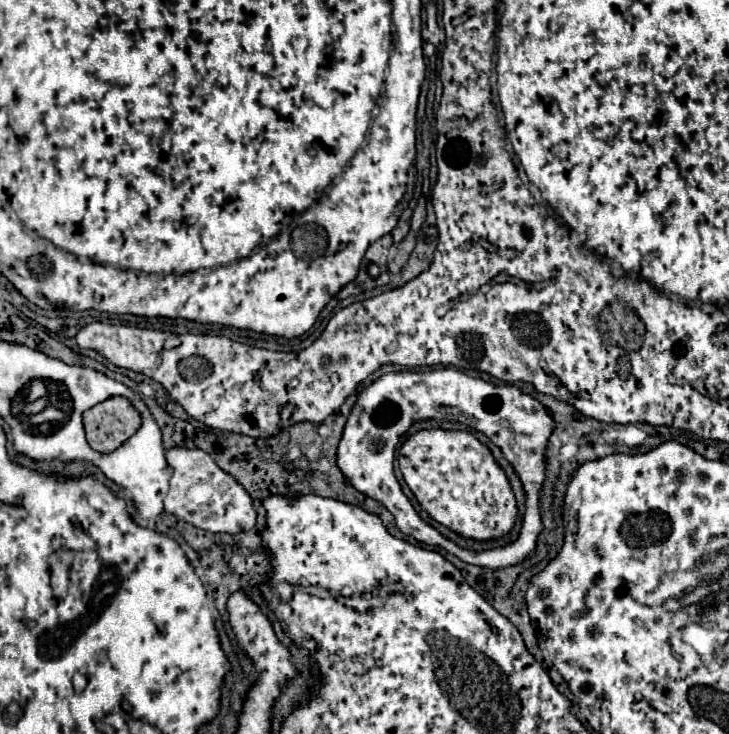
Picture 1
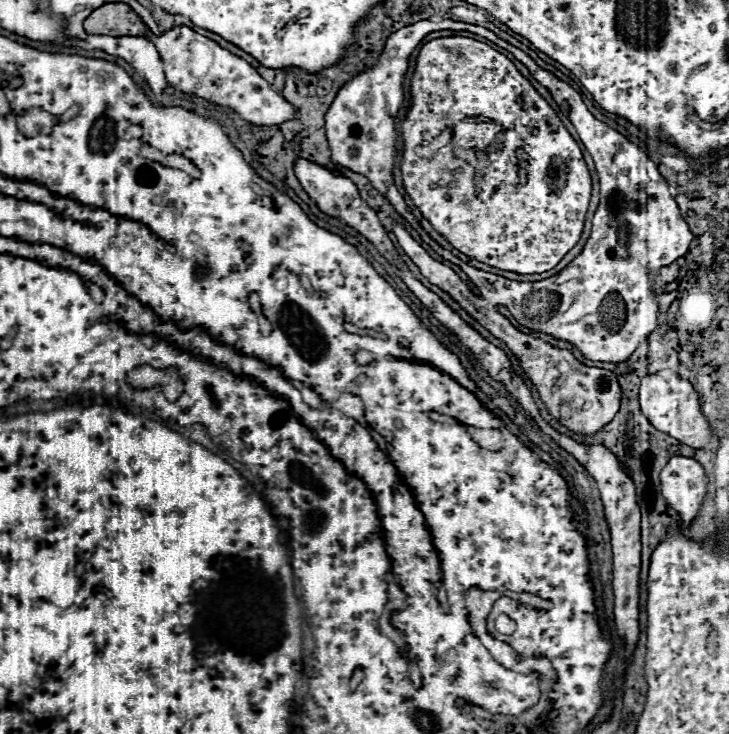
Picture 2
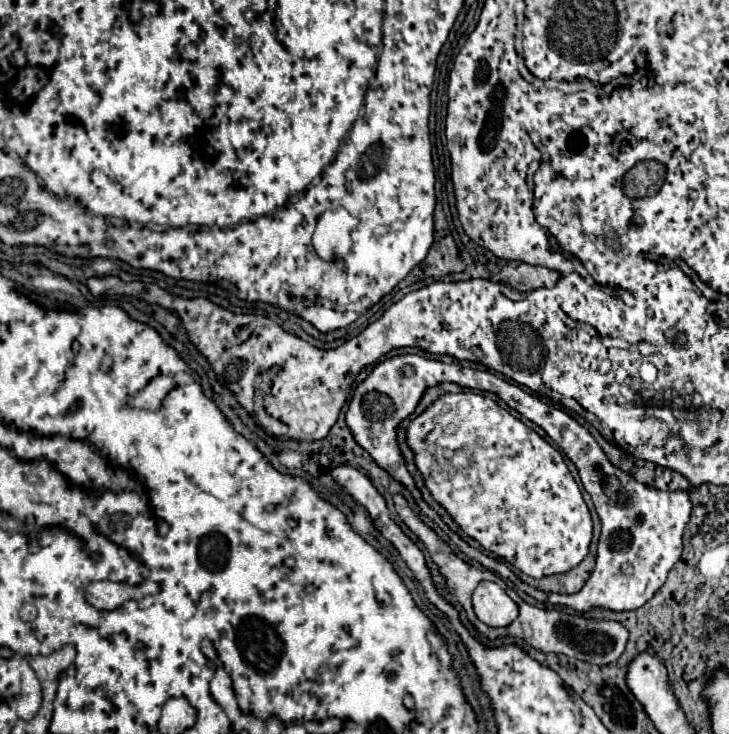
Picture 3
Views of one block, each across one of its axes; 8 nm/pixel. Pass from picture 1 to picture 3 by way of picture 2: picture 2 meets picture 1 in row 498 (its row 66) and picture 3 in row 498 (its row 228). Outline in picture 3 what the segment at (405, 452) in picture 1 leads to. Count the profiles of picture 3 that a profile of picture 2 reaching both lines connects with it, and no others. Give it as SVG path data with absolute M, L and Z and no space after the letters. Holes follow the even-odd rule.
M478 392L438 398L424 414L410 422L408 444L432 496L468 536L476 538L494 556L504 558L532 578L542 578L568 572L588 554L593 531L591 514L562 454L492 398Z

